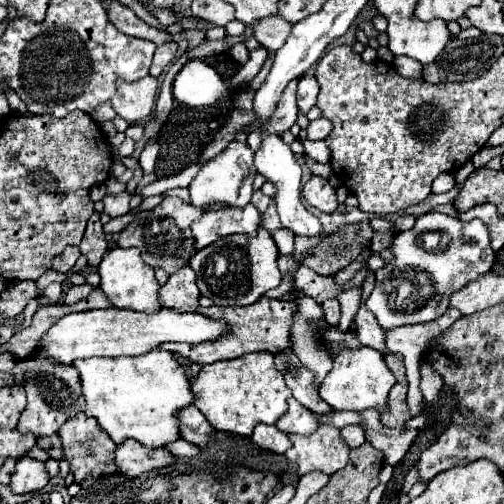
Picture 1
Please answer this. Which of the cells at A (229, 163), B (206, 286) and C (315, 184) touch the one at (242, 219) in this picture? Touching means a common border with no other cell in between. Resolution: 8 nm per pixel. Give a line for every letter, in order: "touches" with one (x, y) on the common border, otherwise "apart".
A: touches (238, 207)
B: touches (228, 235)
C: apart

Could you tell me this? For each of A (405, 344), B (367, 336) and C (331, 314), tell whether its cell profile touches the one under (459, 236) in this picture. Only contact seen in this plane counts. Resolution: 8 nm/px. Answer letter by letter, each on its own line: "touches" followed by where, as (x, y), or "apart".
A: touches (418, 323)
B: touches (375, 317)
C: apart

